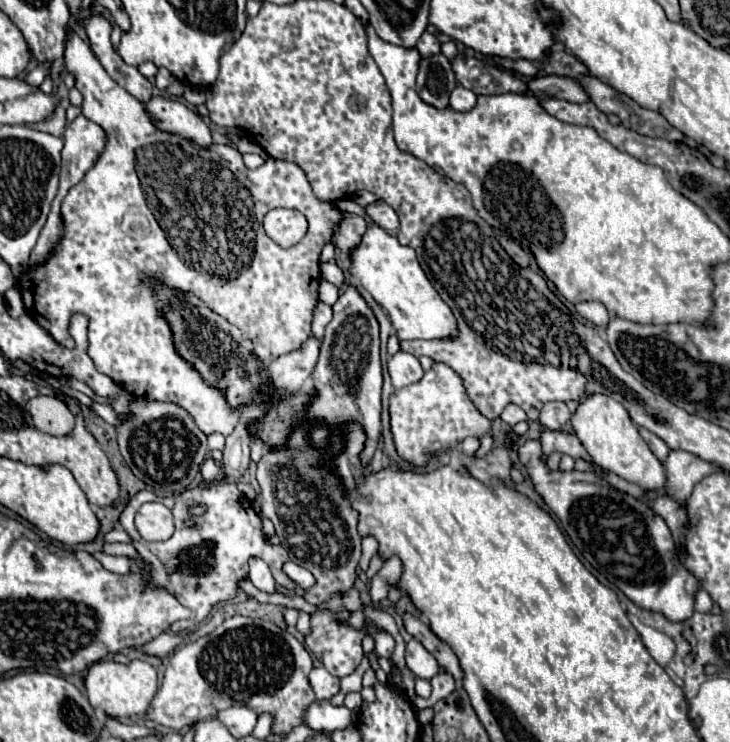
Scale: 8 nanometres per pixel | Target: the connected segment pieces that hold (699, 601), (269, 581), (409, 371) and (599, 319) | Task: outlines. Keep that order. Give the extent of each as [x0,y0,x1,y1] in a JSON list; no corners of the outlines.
[[696,590,712,614],[248,558,276,594],[388,350,424,390],[576,302,610,328]]

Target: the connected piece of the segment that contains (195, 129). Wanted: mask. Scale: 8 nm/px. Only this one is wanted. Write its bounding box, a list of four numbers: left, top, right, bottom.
[146,96,212,148]

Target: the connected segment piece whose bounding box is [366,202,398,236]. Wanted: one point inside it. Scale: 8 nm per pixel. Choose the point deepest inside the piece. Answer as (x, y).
(383, 214)

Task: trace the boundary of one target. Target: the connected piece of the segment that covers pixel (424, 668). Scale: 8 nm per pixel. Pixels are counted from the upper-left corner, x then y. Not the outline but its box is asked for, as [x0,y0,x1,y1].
[406,638,440,680]

